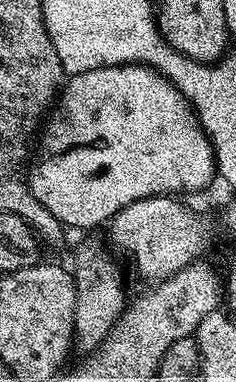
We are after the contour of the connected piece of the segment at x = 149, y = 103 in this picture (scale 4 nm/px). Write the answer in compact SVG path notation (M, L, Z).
M104 65L91 71L72 74L64 82L63 88L56 98L55 108L52 113L48 118L48 121L50 120L49 126L47 126L48 121L44 126L44 129L46 128L45 134L43 134L44 129L40 134L40 137L42 136L41 150L37 153L37 162L33 166L31 166L32 164L28 166L28 169L30 169L29 174L27 174L27 180L31 191L35 195L35 199L39 199L39 203L43 203L43 207L47 207L47 211L51 211L51 215L55 215L55 219L59 219L62 225L70 230L93 229L96 225L104 226L120 209L144 197L197 193L200 189L207 188L217 177L217 164L215 163L213 148L203 131L203 127L198 123L197 115L194 113L193 108L189 106L184 95L164 75L150 69L147 65Z

